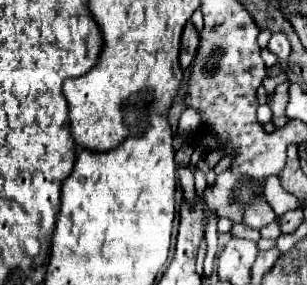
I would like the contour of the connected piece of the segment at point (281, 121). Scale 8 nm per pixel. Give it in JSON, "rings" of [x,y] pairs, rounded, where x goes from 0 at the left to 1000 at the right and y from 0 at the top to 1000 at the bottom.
{"rings":[[[906,298],[899,319],[879,333],[873,368],[886,382],[886,432],[899,453],[919,453],[945,418],[932,411],[932,368],[938,368],[938,298]]]}

